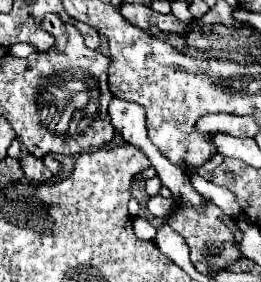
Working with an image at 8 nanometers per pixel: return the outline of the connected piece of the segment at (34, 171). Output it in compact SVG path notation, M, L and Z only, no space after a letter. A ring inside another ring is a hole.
M26 155L24 159L20 159L20 165L22 165L22 171L24 171L24 177L26 179L32 179L32 181L48 181L52 177L52 171L44 167L42 159L38 157L32 157L32 155Z

